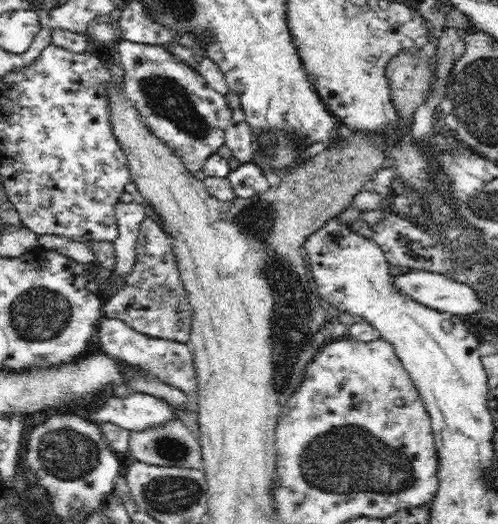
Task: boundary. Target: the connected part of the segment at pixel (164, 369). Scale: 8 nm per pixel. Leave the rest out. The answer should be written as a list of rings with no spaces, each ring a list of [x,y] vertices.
[[[105,315],[99,320],[98,339],[102,349],[116,360],[121,360],[126,365],[138,367],[148,372],[158,380],[174,386],[184,394],[194,394],[197,391],[197,377],[193,354],[185,343],[174,340],[157,340],[143,333],[137,332],[122,320],[109,318]]]

